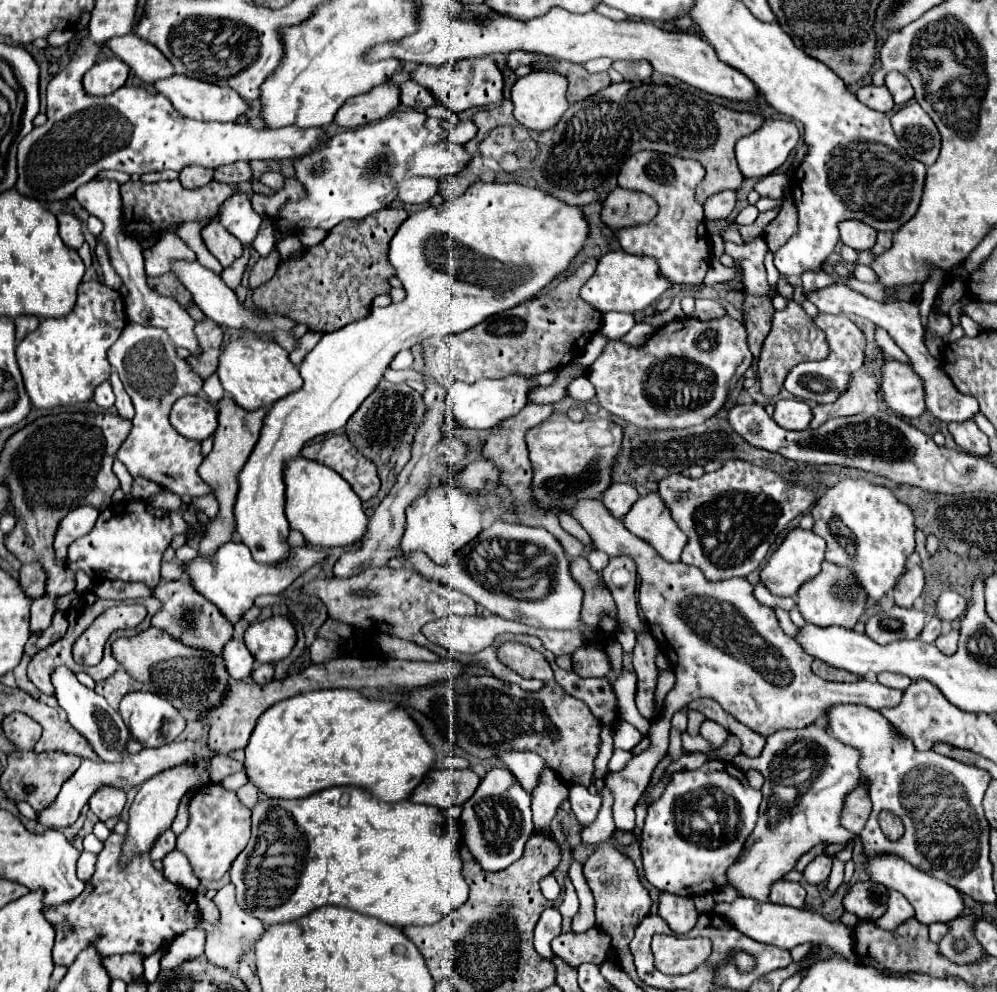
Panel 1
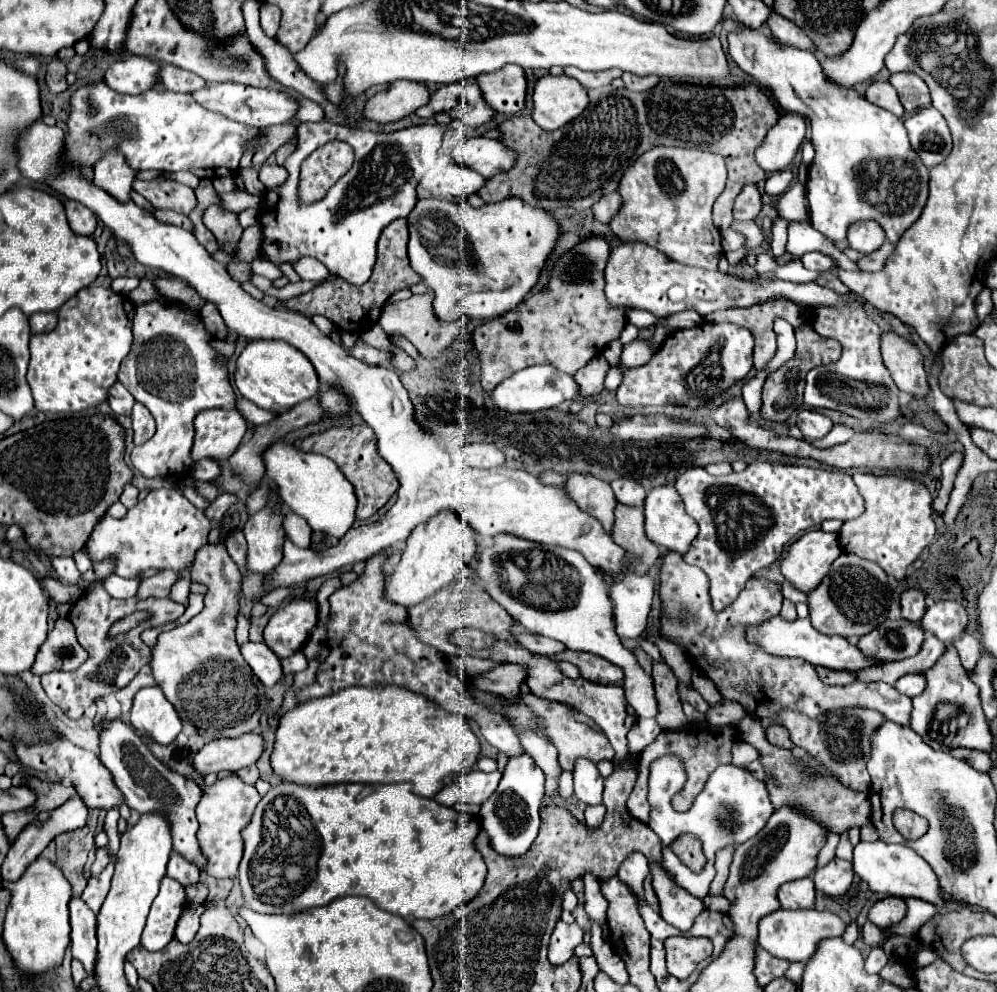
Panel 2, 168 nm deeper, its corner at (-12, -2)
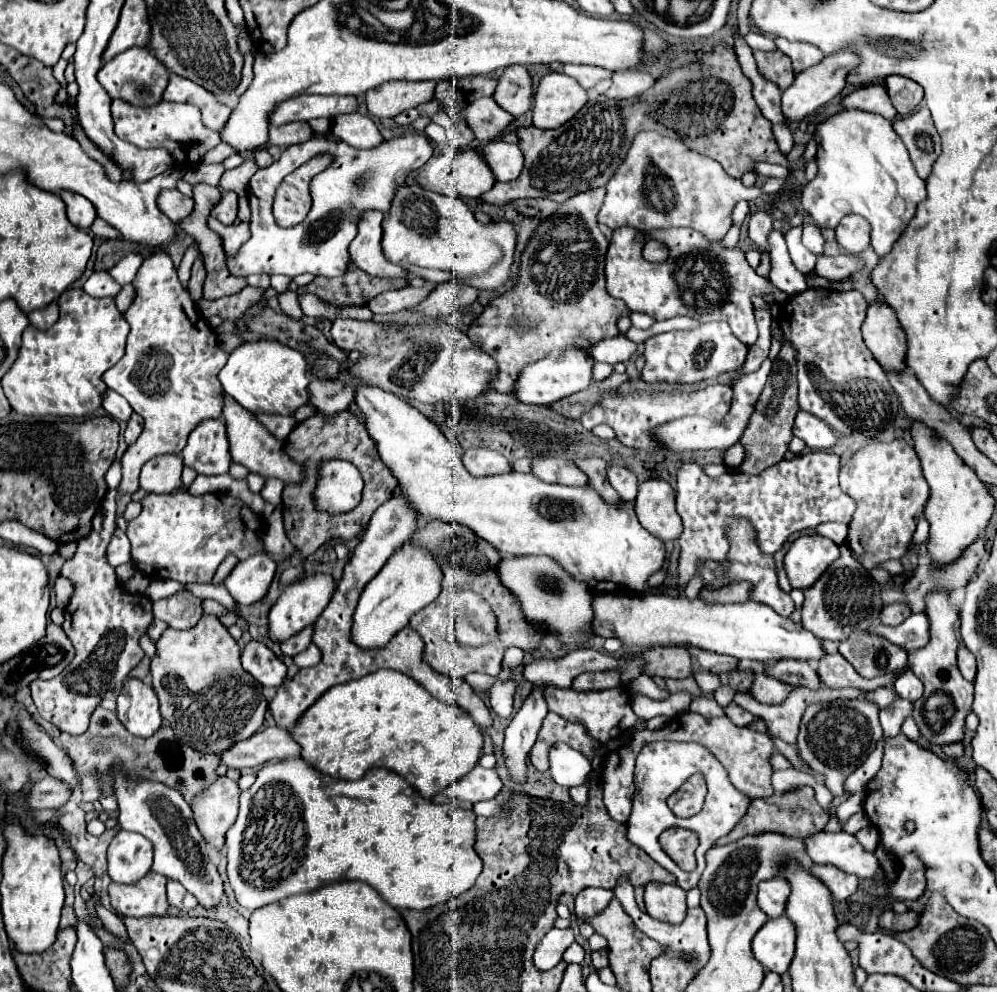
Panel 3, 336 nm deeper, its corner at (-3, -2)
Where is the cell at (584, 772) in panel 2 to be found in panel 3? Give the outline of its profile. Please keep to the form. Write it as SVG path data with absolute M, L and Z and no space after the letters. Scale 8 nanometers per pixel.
M556 744L550 750L550 774L556 784L564 788L586 786L590 776L590 760L584 758L580 752L572 750L570 746Z

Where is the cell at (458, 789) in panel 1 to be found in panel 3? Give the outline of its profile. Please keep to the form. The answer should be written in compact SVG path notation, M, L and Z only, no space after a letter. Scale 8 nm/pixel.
M476 766L464 778L460 778L452 786L448 786L444 792L456 800L466 800L466 802L474 804L480 800L494 798L502 786L504 784L494 770L486 770L482 766Z

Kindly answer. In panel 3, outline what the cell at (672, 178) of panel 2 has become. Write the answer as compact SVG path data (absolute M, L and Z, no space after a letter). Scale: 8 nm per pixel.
M640 132L634 138L634 144L632 144L626 160L620 164L616 174L606 184L606 198L604 198L602 210L598 212L598 222L606 224L612 230L622 228L622 226L636 228L640 234L644 234L644 250L642 250L644 258L648 262L656 262L656 264L668 262L670 250L668 250L668 246L664 246L662 242L658 242L654 238L656 230L668 230L674 226L690 226L690 228L698 230L710 242L712 242L712 238L714 240L724 238L724 234L732 226L730 212L732 212L736 202L774 195L783 187L785 182L786 179L771 177L769 182L761 188L756 186L745 187L740 180L724 174L724 168L716 160L690 150L680 140L660 136L658 132Z

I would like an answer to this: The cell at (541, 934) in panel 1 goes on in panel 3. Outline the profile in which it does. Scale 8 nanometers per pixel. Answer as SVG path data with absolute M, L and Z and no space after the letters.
M552 928L538 944L536 952L534 952L534 964L540 970L550 970L554 968L560 960L562 954L566 952L566 948L574 944L574 932L570 928L562 930L562 928Z

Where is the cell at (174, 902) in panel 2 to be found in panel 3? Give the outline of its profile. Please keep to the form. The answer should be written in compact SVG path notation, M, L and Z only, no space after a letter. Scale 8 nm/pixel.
M148 872L136 886L110 884L110 902L114 908L134 918L152 918L168 914L166 878L156 872Z

